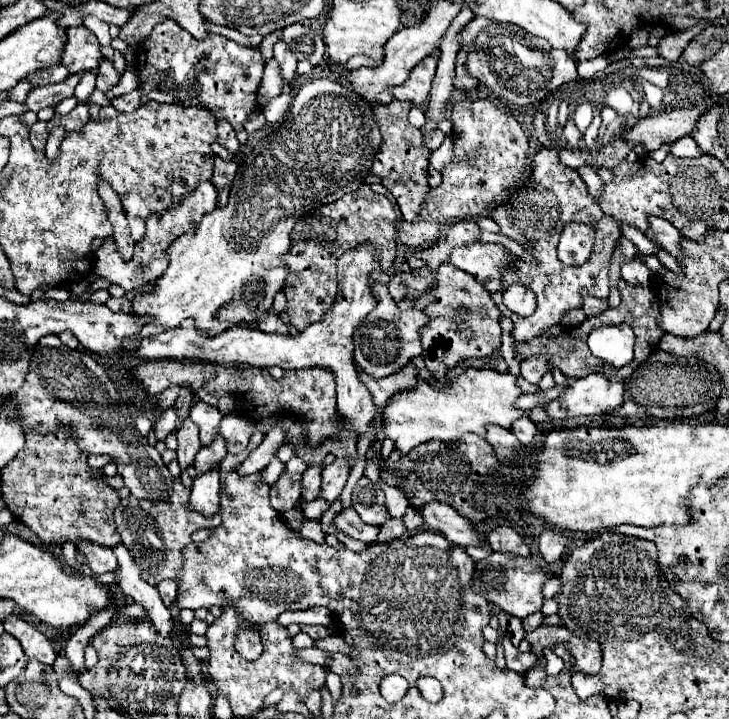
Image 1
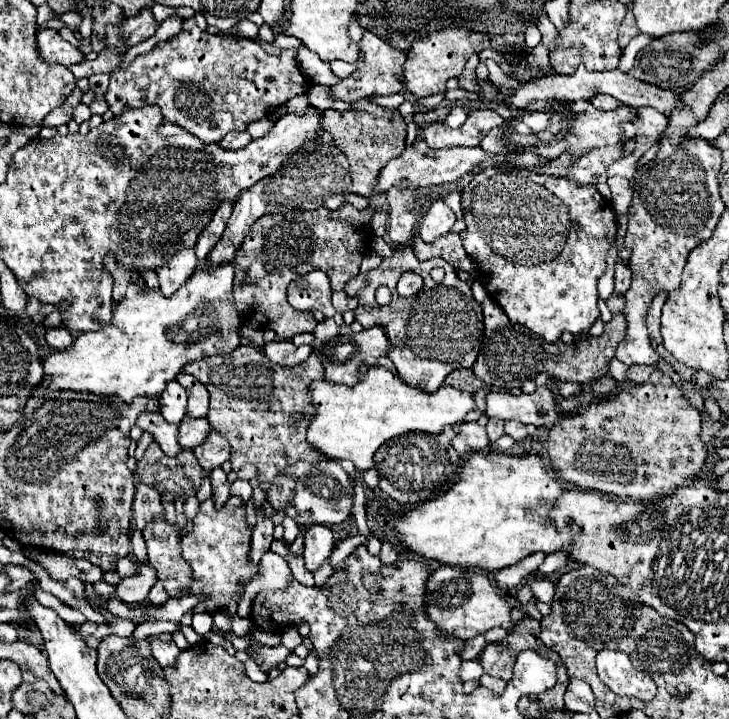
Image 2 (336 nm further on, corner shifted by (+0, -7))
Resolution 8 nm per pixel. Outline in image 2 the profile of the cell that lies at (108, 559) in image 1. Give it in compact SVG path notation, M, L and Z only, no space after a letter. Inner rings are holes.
M119 558L117 560L117 572L121 578L133 576L133 574L137 574L137 562L133 562L131 558Z

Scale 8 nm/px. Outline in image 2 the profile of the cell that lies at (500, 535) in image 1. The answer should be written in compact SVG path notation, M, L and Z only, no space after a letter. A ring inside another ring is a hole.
M531 578L529 586L531 586L531 590L533 590L533 594L535 594L535 598L539 602L545 602L545 604L553 602L555 586L549 580L545 580L545 578Z

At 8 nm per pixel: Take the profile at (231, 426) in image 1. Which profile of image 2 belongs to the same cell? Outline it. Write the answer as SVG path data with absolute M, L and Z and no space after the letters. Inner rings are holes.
M185 414L185 420L181 420L181 424L179 424L177 442L181 444L181 448L195 448L197 444L201 444L201 440L207 438L209 428L211 428L211 424L207 418L193 418L193 416Z

